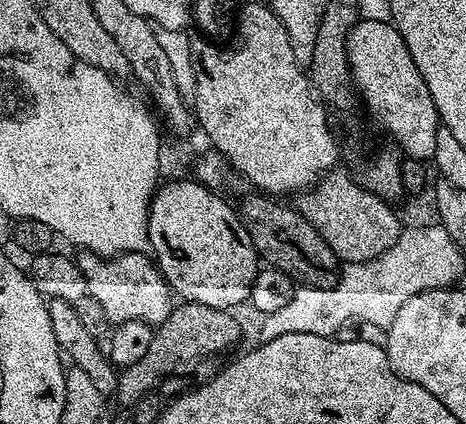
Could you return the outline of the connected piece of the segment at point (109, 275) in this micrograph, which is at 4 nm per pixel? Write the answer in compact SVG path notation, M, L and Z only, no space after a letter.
M131 251L125 255L105 257L80 253L75 262L85 277L85 285L96 292L99 314L104 314L112 325L126 321L140 321L159 325L166 321L174 308L174 292L160 274L159 267L147 254Z

